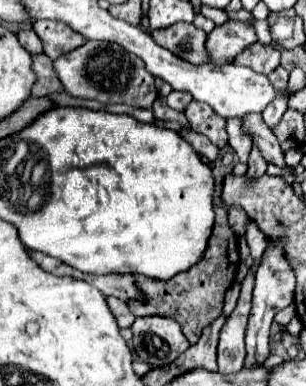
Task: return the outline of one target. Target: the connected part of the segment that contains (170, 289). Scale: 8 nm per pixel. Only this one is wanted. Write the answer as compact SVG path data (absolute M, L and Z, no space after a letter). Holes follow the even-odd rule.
M217 207L213 235L209 237L209 247L205 249L205 255L191 267L191 271L173 275L173 279L167 279L165 283L161 283L161 279L133 275L137 287L141 287L141 291L145 291L145 299L141 299L141 301L129 299L127 305L135 317L139 317L139 315L173 317L181 325L183 335L189 339L189 343L195 343L199 339L201 331L213 319L217 319L217 315L223 313L223 295L235 279L239 261L241 259L239 259L239 251L237 251L237 237L227 223L227 209ZM169 311L173 311L173 313L169 313Z

